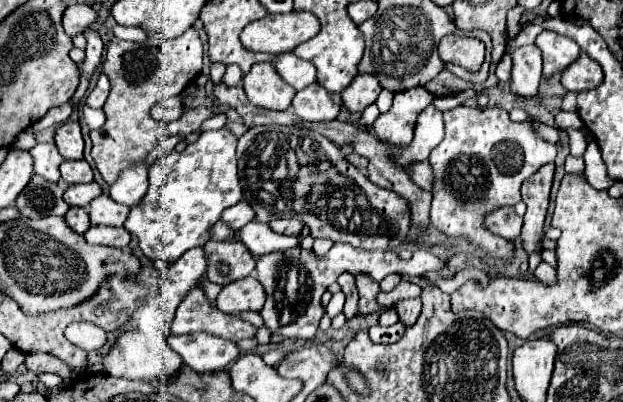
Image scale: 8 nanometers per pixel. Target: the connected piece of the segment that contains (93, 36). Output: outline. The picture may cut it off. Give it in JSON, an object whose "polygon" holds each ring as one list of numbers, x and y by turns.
{"polygon":[[90,27,84,31,84,37,86,37,88,45,86,45,86,61,80,65,80,69,82,69,88,77,92,77,94,69,96,69,96,67,100,65,100,61,102,61,102,39,100,39,98,31,96,31,96,29,90,29]]}

